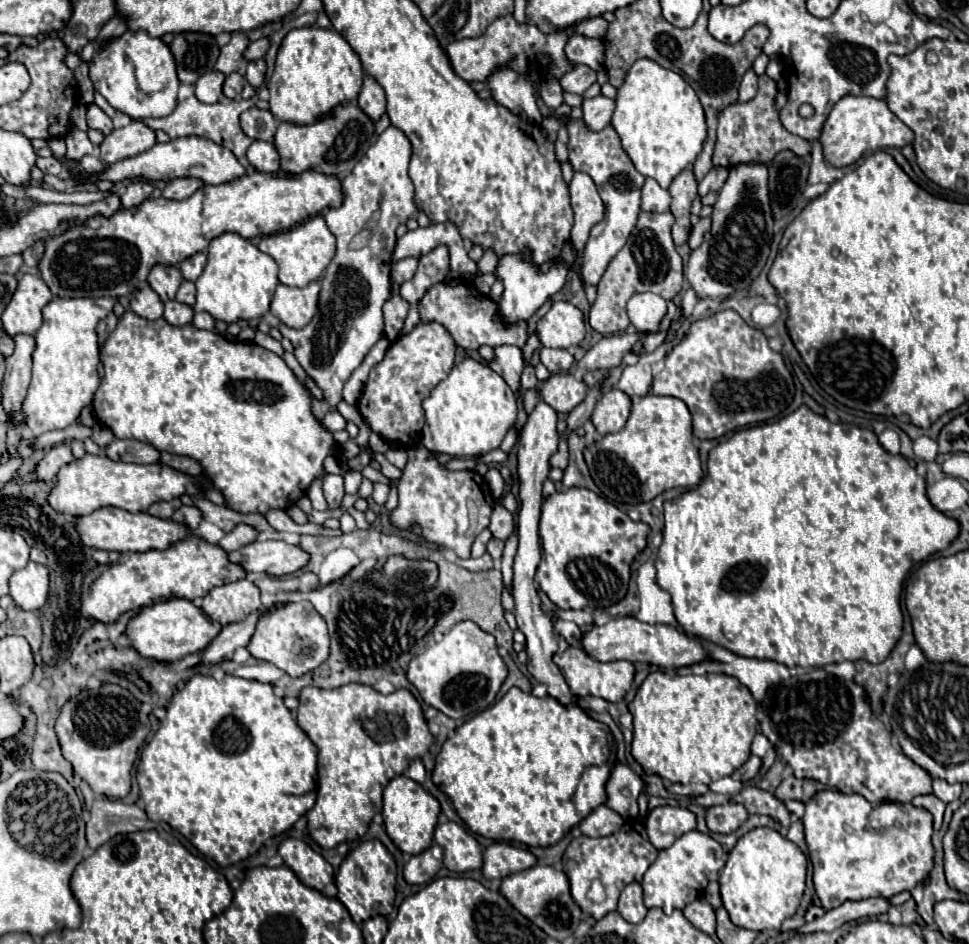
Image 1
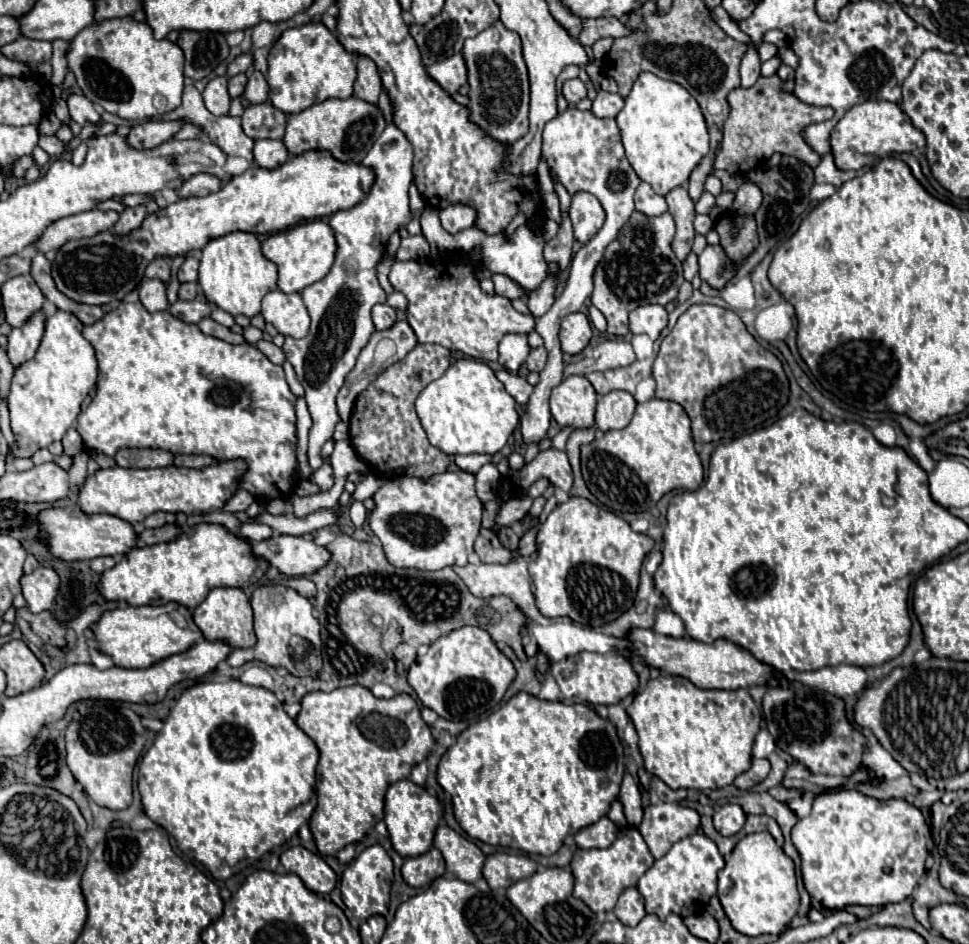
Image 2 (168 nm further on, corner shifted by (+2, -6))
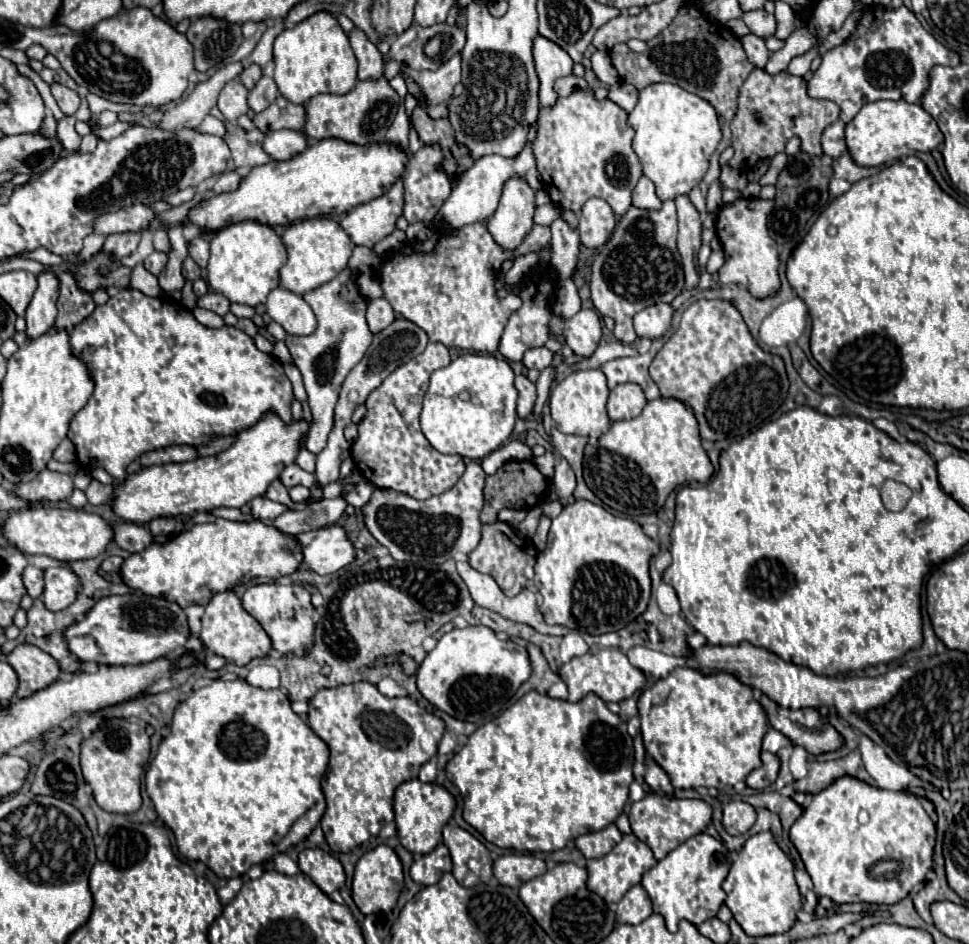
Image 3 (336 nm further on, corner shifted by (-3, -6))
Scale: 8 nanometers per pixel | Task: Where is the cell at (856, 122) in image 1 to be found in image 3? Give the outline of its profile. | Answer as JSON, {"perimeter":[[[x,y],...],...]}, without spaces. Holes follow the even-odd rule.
{"perimeter":[[[877,100],[877,102],[869,102],[865,104],[859,114],[847,124],[845,128],[845,138],[847,138],[847,148],[849,148],[849,154],[853,156],[853,160],[859,164],[859,166],[881,166],[881,164],[887,164],[891,158],[897,156],[897,152],[901,148],[909,148],[913,152],[931,152],[935,150],[941,142],[943,142],[943,132],[939,130],[937,122],[923,110],[923,106],[917,102],[917,104],[909,104],[905,100]]]}

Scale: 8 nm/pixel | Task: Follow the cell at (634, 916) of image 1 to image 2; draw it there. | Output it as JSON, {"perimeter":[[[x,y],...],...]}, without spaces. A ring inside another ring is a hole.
{"perimeter":[[[626,888],[618,898],[614,914],[622,924],[636,926],[646,916],[642,894],[636,888]]]}

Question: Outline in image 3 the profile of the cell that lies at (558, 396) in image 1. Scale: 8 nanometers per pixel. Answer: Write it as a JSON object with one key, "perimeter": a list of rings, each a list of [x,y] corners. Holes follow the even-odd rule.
{"perimeter":[[[599,368],[571,372],[567,378],[563,378],[559,384],[551,388],[551,396],[549,396],[551,418],[557,430],[563,434],[595,436],[595,438],[605,434],[607,428],[611,426],[611,420],[607,416],[607,396],[609,396],[607,378]]]}

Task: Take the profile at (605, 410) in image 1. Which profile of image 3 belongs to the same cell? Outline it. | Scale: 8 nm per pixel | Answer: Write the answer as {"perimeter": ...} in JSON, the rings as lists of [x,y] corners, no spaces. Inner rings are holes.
{"perimeter":[[[631,382],[617,384],[609,394],[607,412],[611,420],[629,420],[639,416],[645,404],[647,404],[647,398],[639,388],[639,384],[631,384]]]}

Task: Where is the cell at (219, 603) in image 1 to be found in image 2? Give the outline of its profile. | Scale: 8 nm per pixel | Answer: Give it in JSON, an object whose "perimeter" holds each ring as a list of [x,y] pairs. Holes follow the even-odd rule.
{"perimeter":[[[214,588],[206,600],[194,610],[194,622],[202,630],[206,640],[224,640],[234,648],[246,648],[256,642],[252,630],[250,598],[240,588]]]}

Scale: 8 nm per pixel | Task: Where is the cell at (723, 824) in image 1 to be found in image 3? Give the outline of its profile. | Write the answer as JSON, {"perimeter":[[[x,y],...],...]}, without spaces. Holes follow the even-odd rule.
{"perimeter":[[[731,800],[723,806],[722,824],[733,836],[747,832],[755,824],[755,808],[741,800]]]}

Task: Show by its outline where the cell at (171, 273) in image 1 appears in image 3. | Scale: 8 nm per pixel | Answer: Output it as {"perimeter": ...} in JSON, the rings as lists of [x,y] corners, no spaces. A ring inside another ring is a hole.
{"perimeter":[[[155,250],[151,256],[147,256],[145,258],[145,268],[151,272],[151,274],[155,274],[155,276],[159,276],[161,274],[161,270],[165,268],[165,264],[167,264],[167,254],[165,252],[159,252],[159,250]]]}

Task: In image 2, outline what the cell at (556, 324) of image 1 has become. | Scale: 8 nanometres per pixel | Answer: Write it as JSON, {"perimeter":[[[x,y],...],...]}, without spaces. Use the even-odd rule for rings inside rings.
{"perimeter":[[[582,312],[568,314],[560,324],[560,346],[566,354],[578,354],[592,338],[592,328]]]}

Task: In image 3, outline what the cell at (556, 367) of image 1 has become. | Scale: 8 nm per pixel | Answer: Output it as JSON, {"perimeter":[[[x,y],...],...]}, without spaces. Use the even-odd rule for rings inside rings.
{"perimeter":[[[545,346],[543,348],[529,348],[523,356],[523,364],[527,368],[537,368],[543,370],[553,362],[553,352],[549,352]]]}

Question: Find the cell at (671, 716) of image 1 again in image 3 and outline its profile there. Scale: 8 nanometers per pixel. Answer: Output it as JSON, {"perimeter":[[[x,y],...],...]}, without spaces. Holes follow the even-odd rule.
{"perimeter":[[[681,666],[675,668],[667,678],[657,680],[639,696],[639,718],[641,732],[647,754],[669,774],[673,788],[725,788],[733,786],[739,780],[745,780],[747,774],[761,764],[761,740],[769,730],[767,714],[761,704],[753,698],[753,692],[747,684],[739,682],[733,674],[703,674],[695,668]]]}

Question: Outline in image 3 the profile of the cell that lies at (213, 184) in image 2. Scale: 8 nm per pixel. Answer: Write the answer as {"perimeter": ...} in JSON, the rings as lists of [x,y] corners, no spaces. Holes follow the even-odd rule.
{"perimeter":[[[223,172],[223,174],[217,178],[217,182],[215,182],[211,194],[233,192],[233,190],[239,186],[239,182],[241,182],[241,176],[239,176],[237,172]]]}

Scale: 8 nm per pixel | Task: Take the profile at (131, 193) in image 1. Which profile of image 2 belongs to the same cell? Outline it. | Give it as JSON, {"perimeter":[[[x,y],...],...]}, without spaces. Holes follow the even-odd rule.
{"perimeter":[[[138,204],[134,208],[124,208],[124,212],[120,214],[118,224],[114,226],[116,228],[114,232],[116,234],[128,234],[130,230],[134,230],[134,228],[138,228],[142,224],[144,216],[146,216],[146,206],[144,204]]]}

